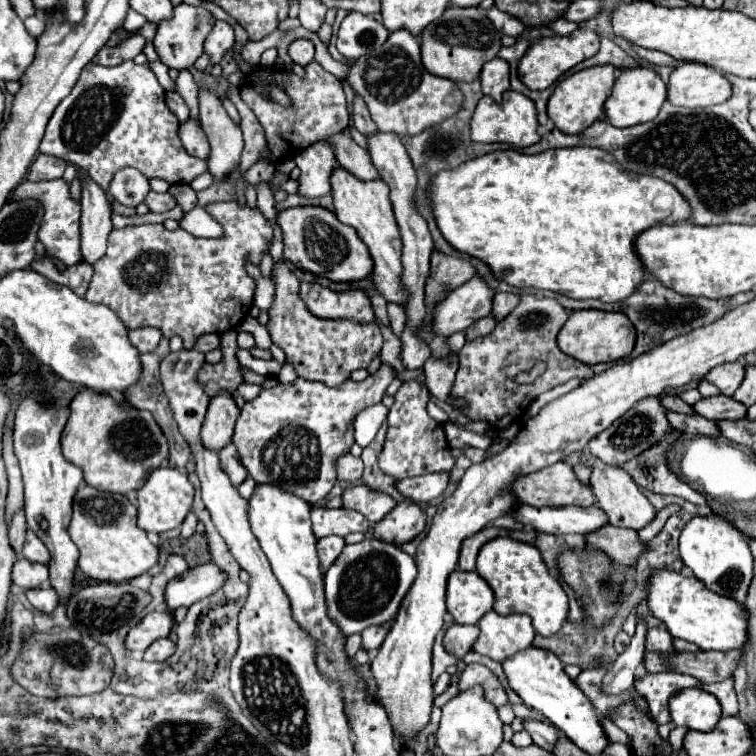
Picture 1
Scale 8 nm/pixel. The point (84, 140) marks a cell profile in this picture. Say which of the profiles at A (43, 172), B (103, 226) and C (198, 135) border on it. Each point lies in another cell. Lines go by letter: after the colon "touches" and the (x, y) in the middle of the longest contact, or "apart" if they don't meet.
A: touches (53, 155)
B: touches (97, 183)
C: touches (184, 146)

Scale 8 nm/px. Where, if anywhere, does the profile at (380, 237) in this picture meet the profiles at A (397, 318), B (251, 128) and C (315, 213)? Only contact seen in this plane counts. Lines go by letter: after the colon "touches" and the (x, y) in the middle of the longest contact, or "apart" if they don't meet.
A: touches (396, 303)
B: apart
C: touches (358, 237)

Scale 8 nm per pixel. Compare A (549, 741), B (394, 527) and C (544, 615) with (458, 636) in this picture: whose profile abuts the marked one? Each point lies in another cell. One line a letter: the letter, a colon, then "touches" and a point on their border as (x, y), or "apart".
A: apart
B: apart
C: apart

